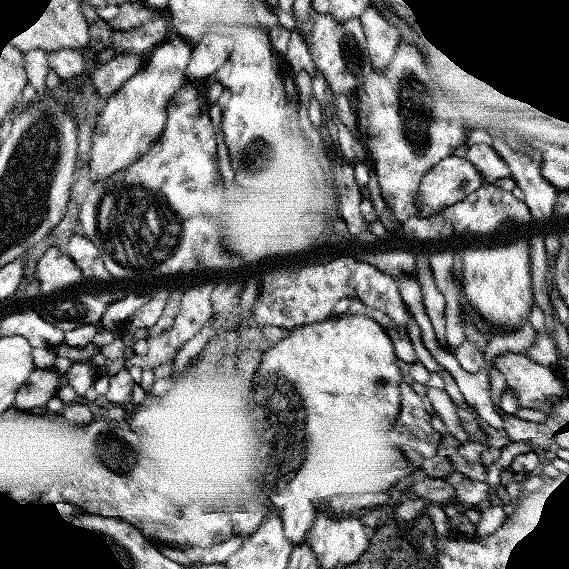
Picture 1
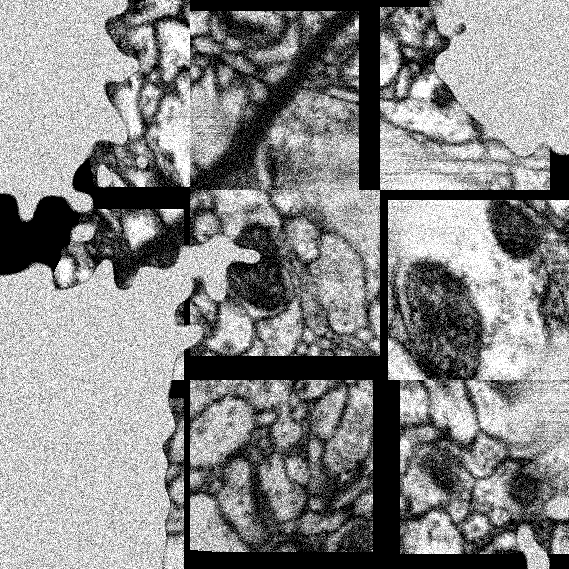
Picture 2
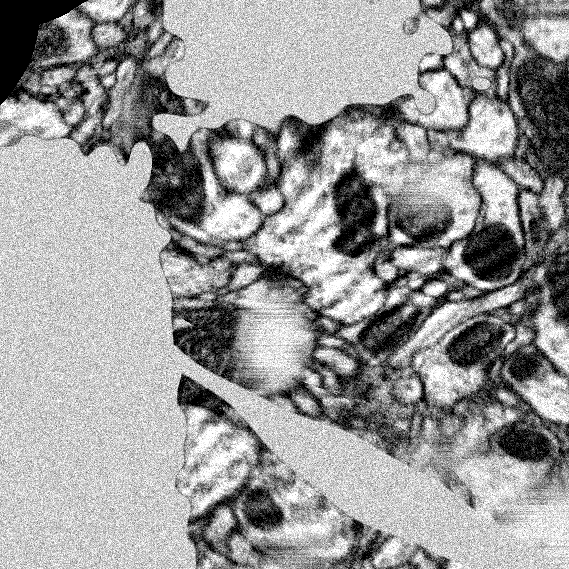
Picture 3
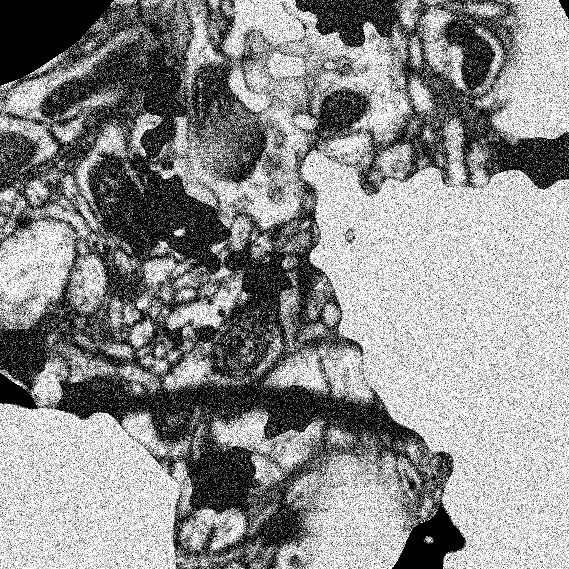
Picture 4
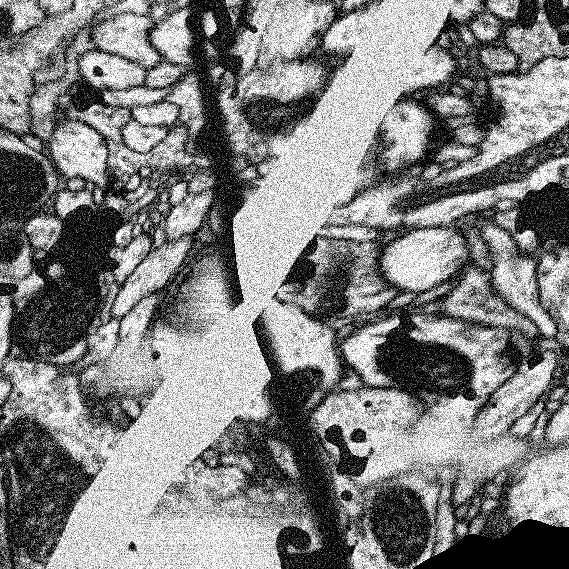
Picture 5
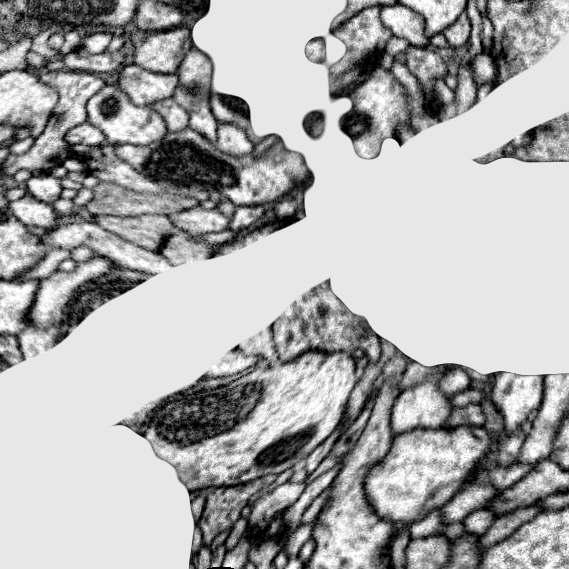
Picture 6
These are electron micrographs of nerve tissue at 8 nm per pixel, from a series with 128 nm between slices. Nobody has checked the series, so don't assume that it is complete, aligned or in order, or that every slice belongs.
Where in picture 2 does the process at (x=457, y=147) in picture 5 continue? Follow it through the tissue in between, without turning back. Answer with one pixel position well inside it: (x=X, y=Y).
(x=289, y=47)

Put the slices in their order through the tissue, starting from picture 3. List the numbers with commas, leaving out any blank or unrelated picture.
3, 4, 1, 6, 2, 5

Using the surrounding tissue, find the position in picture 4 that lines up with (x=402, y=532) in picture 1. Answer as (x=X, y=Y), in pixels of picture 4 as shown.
(x=275, y=525)

